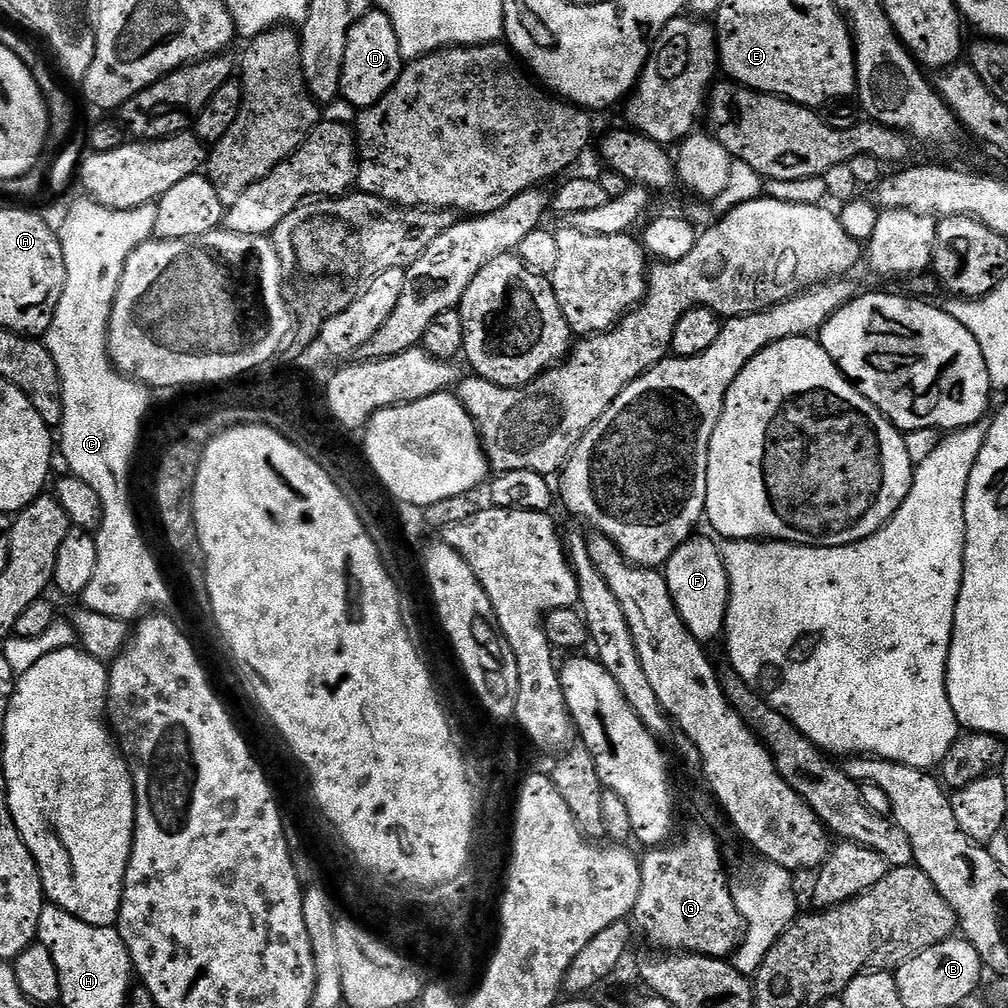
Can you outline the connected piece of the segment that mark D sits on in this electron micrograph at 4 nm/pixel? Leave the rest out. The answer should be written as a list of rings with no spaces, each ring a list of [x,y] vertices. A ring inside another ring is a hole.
[[[368,12],[350,30],[346,46],[346,62],[342,70],[340,96],[356,110],[373,108],[398,82],[406,61],[400,53],[398,34],[394,34],[392,19],[386,13]]]

